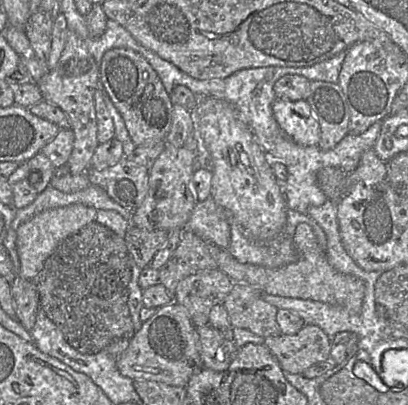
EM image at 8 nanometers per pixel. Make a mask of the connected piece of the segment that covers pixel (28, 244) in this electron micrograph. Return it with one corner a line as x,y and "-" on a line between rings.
72,204
43,211
21,224
17,230
16,239
16,248
20,259
19,276
26,280
34,279
42,270
44,262
60,243
95,221
97,211
95,208
83,204

